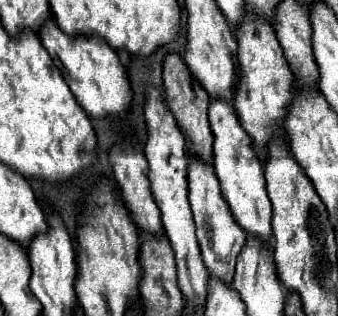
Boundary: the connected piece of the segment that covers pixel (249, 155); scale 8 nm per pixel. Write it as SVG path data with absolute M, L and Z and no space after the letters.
M210 100L208 108L208 120L210 120L210 130L214 136L214 168L216 176L222 186L222 196L230 204L230 210L236 218L236 222L250 234L256 234L260 240L270 242L272 236L272 204L266 194L266 182L264 182L264 164L258 158L256 150L252 148L252 140L242 128L234 106L226 100Z

